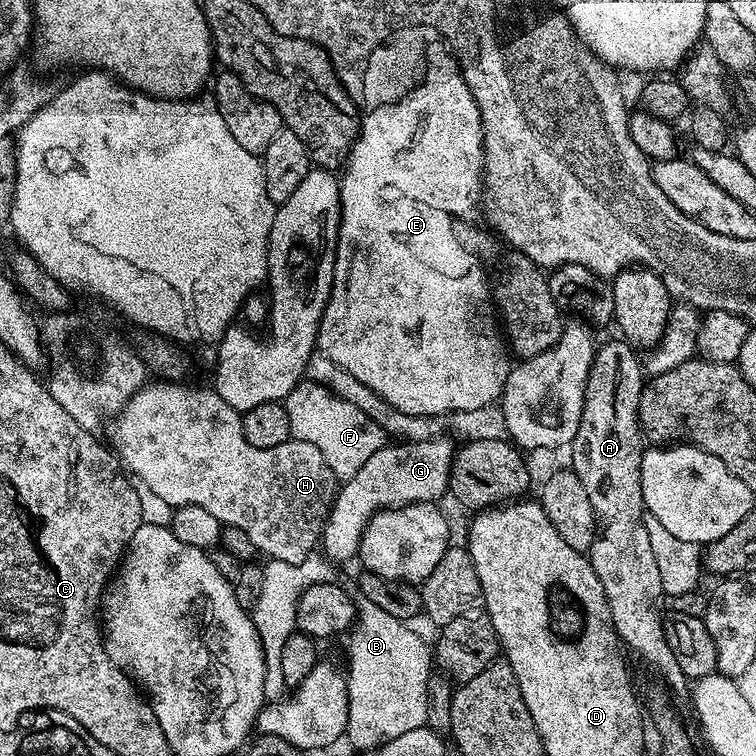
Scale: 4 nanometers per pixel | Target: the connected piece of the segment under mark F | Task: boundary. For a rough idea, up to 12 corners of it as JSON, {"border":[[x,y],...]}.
{"border":[[301,379],[282,403],[291,439],[338,478],[386,443],[358,406]]}

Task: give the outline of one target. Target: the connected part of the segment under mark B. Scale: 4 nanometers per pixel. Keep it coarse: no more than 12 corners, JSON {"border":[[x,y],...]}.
{"border":[[357,593],[346,740],[428,721],[432,652]]}

